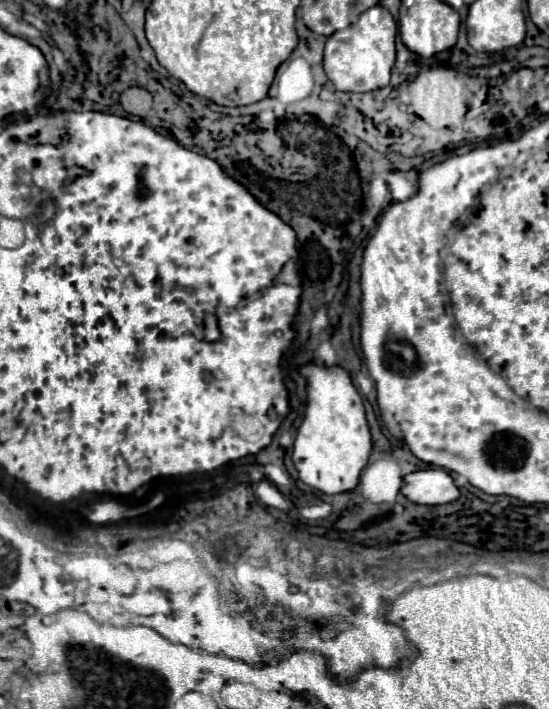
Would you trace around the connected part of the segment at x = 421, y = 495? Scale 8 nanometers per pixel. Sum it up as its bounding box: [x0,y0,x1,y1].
[401,468,459,504]

